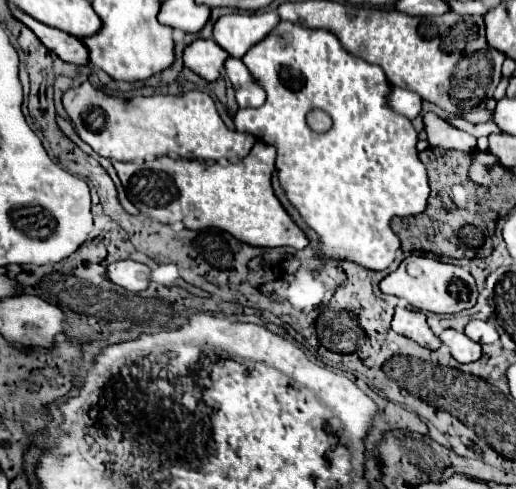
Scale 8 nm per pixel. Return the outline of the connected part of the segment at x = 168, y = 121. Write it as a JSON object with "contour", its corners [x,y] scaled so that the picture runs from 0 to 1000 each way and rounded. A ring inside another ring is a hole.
{"contour":[[[172,166],[145,182],[130,182],[122,190],[122,219],[130,235],[138,239],[149,276],[180,301],[184,313],[196,321],[207,321],[215,333],[273,333],[273,329],[324,329],[324,325],[304,325],[304,321],[331,321],[331,325],[388,325],[403,329],[417,325],[440,325],[440,329],[463,329],[471,325],[486,301],[494,297],[494,280],[463,268],[444,268],[440,256],[428,247],[413,202],[401,190],[390,186],[366,186],[355,194],[293,194],[293,198],[258,198],[258,202],[231,202],[203,194],[200,186],[184,182]]]}

